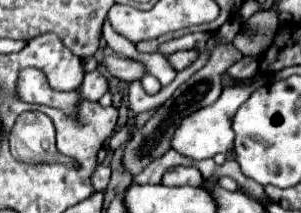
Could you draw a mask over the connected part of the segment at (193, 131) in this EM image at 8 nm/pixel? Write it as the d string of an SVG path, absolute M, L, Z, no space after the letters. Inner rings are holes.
M256 74L254 76L254 86L226 86L223 88L222 93L216 104L208 106L208 108L200 108L200 112L190 114L188 118L182 120L182 124L178 126L178 130L174 132L172 138L172 148L178 150L180 154L194 158L194 160L204 160L204 158L214 158L216 154L230 154L234 148L234 130L232 130L232 116L236 114L236 110L248 100L248 96L266 84L266 76L264 74Z

